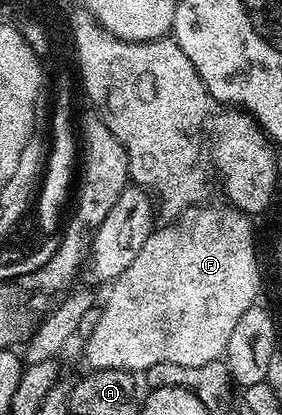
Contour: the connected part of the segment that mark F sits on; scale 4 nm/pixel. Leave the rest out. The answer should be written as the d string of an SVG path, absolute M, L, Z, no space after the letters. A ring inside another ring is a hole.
M202 203L185 209L172 223L154 228L143 243L143 251L135 255L135 263L108 286L105 305L100 306L101 318L95 331L84 338L85 361L90 370L125 369L134 375L155 367L155 363L179 363L179 367L203 367L203 363L220 361L231 340L231 331L243 311L258 300L261 269L257 266L257 245L253 242L253 225L240 209L220 209Z

